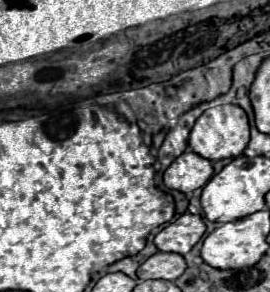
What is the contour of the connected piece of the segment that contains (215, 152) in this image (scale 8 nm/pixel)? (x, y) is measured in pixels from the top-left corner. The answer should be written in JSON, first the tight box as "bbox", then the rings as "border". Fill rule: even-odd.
{"bbox":[189,104,249,162],"border":[[[225,104],[225,106],[215,106],[215,108],[205,110],[197,118],[197,122],[191,130],[191,136],[189,136],[189,148],[195,154],[199,154],[211,162],[225,160],[225,158],[237,158],[243,154],[247,144],[249,144],[249,120],[247,120],[245,110],[235,104]]]}

